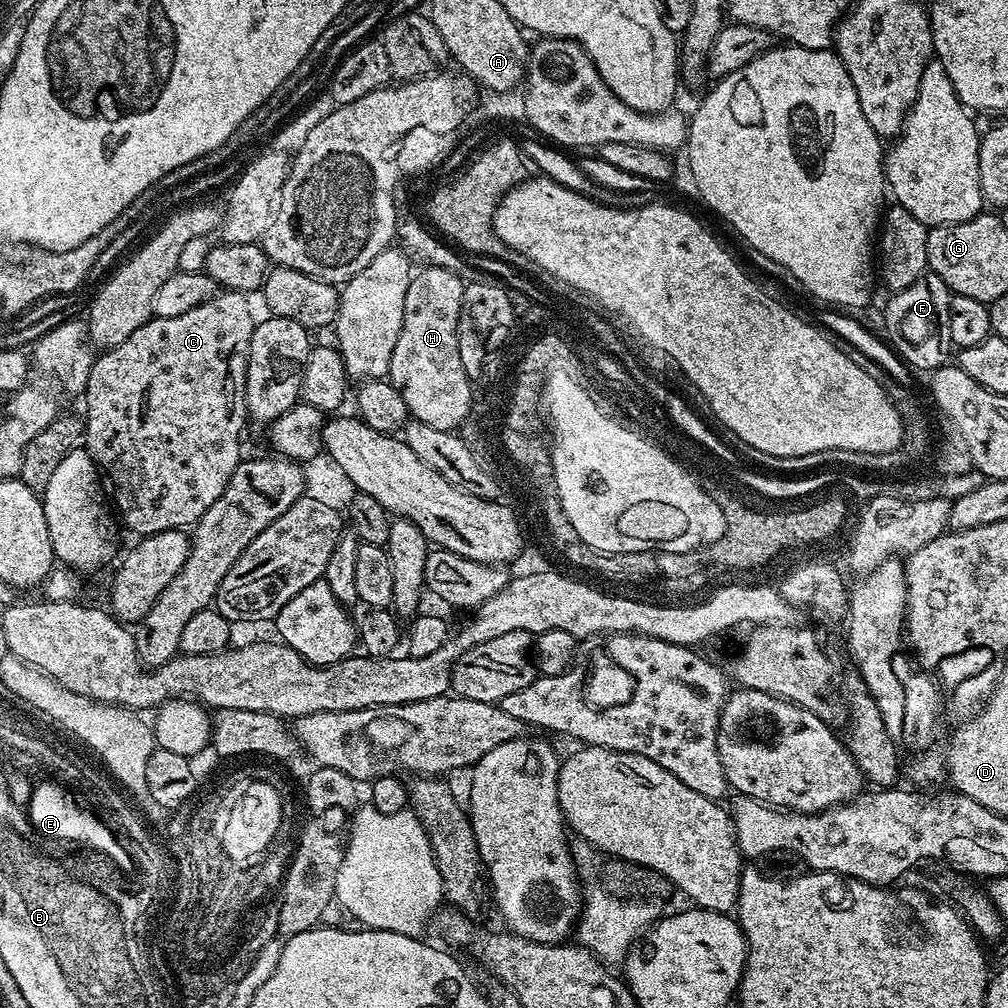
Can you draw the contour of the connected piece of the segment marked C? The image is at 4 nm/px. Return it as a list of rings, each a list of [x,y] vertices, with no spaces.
[[[217,291],[215,296],[206,302],[186,310],[186,314],[178,314],[178,318],[153,318],[147,320],[126,342],[118,346],[101,351],[93,359],[88,384],[82,393],[84,408],[88,416],[83,417],[84,432],[83,447],[87,448],[90,458],[94,458],[97,468],[106,477],[107,487],[110,489],[110,500],[118,513],[118,520],[137,537],[153,536],[162,530],[191,529],[218,498],[222,498],[222,490],[226,490],[226,482],[230,482],[230,474],[234,474],[240,465],[240,435],[244,432],[244,423],[249,423],[248,407],[246,406],[246,370],[248,369],[248,351],[250,338],[254,327],[252,308],[248,305],[249,297],[242,292]]]

